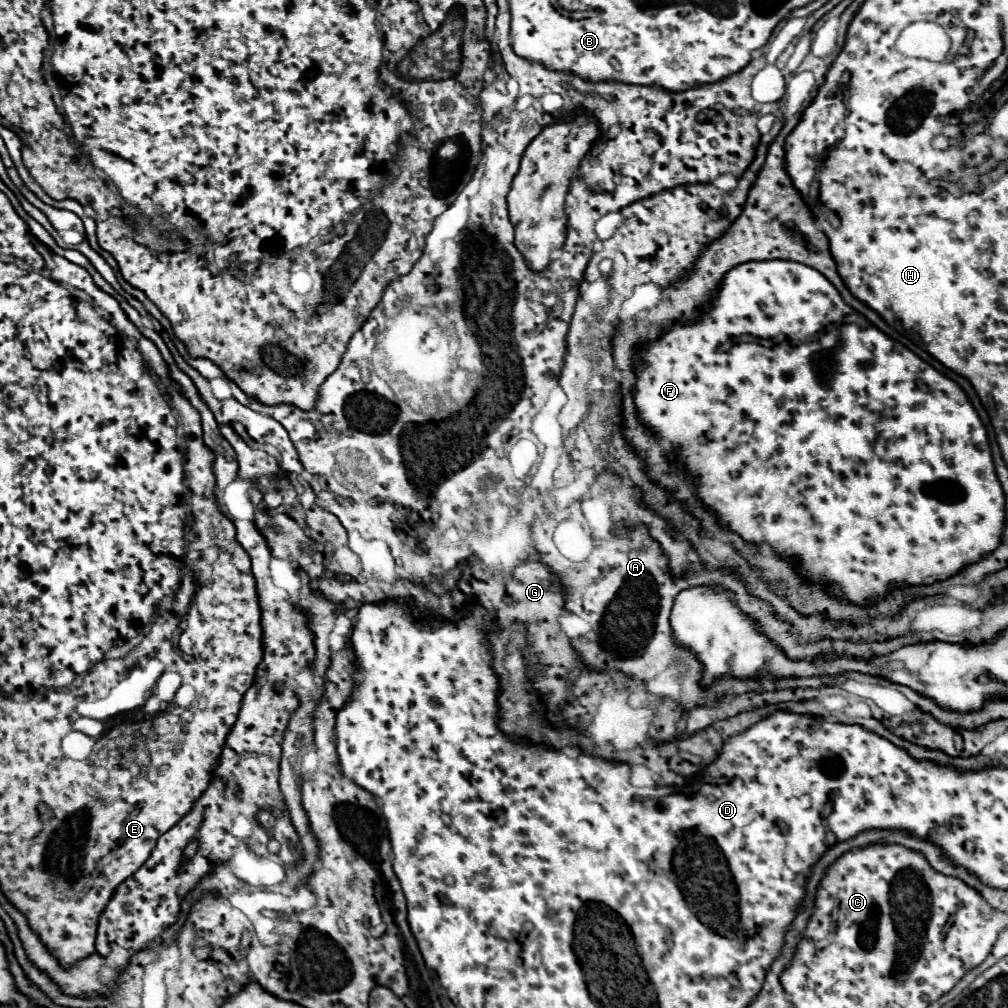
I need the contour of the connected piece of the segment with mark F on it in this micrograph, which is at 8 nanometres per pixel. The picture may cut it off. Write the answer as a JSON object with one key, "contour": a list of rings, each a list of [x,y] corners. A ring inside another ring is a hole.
{"contour":[[[764,260],[744,262],[728,276],[708,306],[700,322],[674,324],[660,340],[638,348],[640,362],[636,366],[636,408],[640,420],[648,424],[658,438],[666,438],[678,450],[678,460],[694,476],[698,496],[706,506],[718,512],[720,522],[726,522],[730,530],[738,532],[744,540],[754,544],[770,544],[782,556],[798,556],[802,560],[802,574],[810,580],[834,580],[842,586],[844,596],[854,604],[868,604],[874,598],[886,594],[892,582],[898,584],[930,584],[956,574],[962,566],[980,560],[1000,544],[1000,532],[1004,530],[1004,492],[994,472],[992,454],[986,438],[986,428],[978,418],[966,392],[948,376],[934,370],[928,362],[902,346],[902,354],[894,350],[894,342],[870,324],[846,322],[852,308],[842,300],[840,292],[832,288],[826,276],[820,276],[814,268],[798,262]],[[750,334],[762,340],[774,340],[784,334],[788,340],[802,344],[776,344],[766,348],[758,342],[734,344],[734,338]]]}

